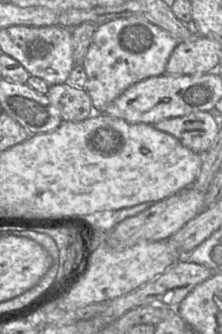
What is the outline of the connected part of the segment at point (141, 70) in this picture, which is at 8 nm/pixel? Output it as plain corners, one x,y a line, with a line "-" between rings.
118,18
97,25
86,56
82,61
87,75
85,90
91,98
93,111
104,113
107,106
129,86
146,78
166,73
167,62
178,43
178,40
168,32
143,18

